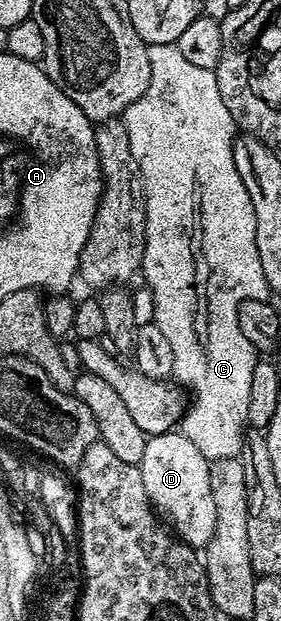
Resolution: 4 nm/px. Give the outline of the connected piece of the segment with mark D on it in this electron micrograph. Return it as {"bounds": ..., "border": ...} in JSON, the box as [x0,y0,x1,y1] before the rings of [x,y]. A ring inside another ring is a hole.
{"bounds":[137,432,216,548],"border":[[[181,432],[152,434],[146,439],[146,443],[144,444],[144,460],[137,468],[140,473],[142,473],[142,479],[144,480],[144,492],[148,492],[150,505],[154,507],[155,511],[157,511],[163,519],[165,519],[168,523],[169,529],[173,531],[173,533],[177,535],[181,541],[185,542],[187,546],[205,548],[205,546],[207,546],[207,544],[212,540],[212,532],[216,532],[216,504],[212,501],[212,484],[208,481],[208,476],[210,475],[210,462],[206,457],[204,457],[204,455],[202,455],[200,448],[196,448],[196,444],[192,444],[192,440],[188,440],[188,436],[184,436]]]}

